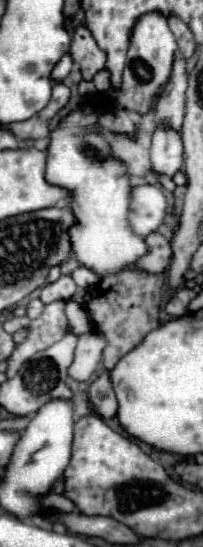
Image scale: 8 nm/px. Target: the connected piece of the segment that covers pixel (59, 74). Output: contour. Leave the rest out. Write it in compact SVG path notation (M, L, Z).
M65 53L65 57L57 63L57 69L53 69L53 81L63 81L69 75L71 65L73 65L73 61L71 61L69 53Z

